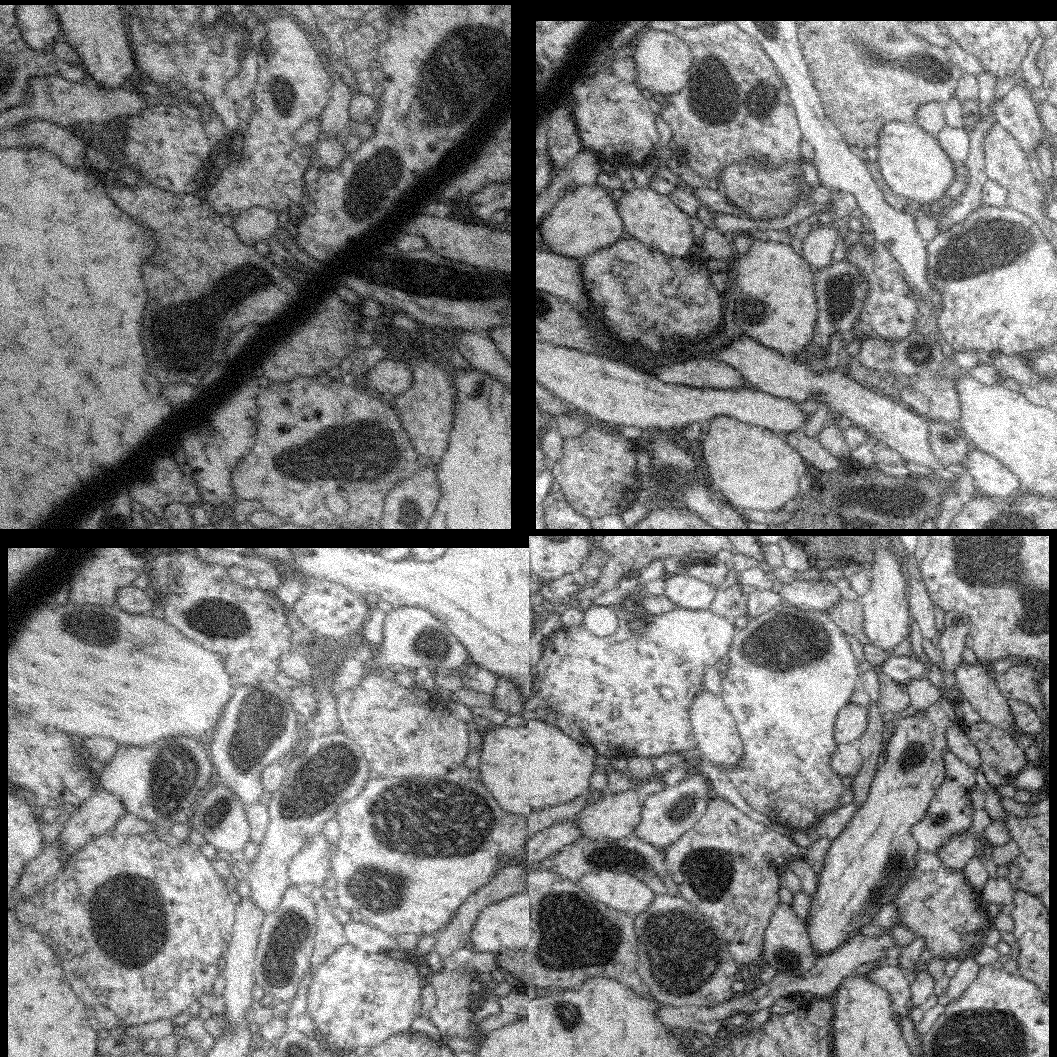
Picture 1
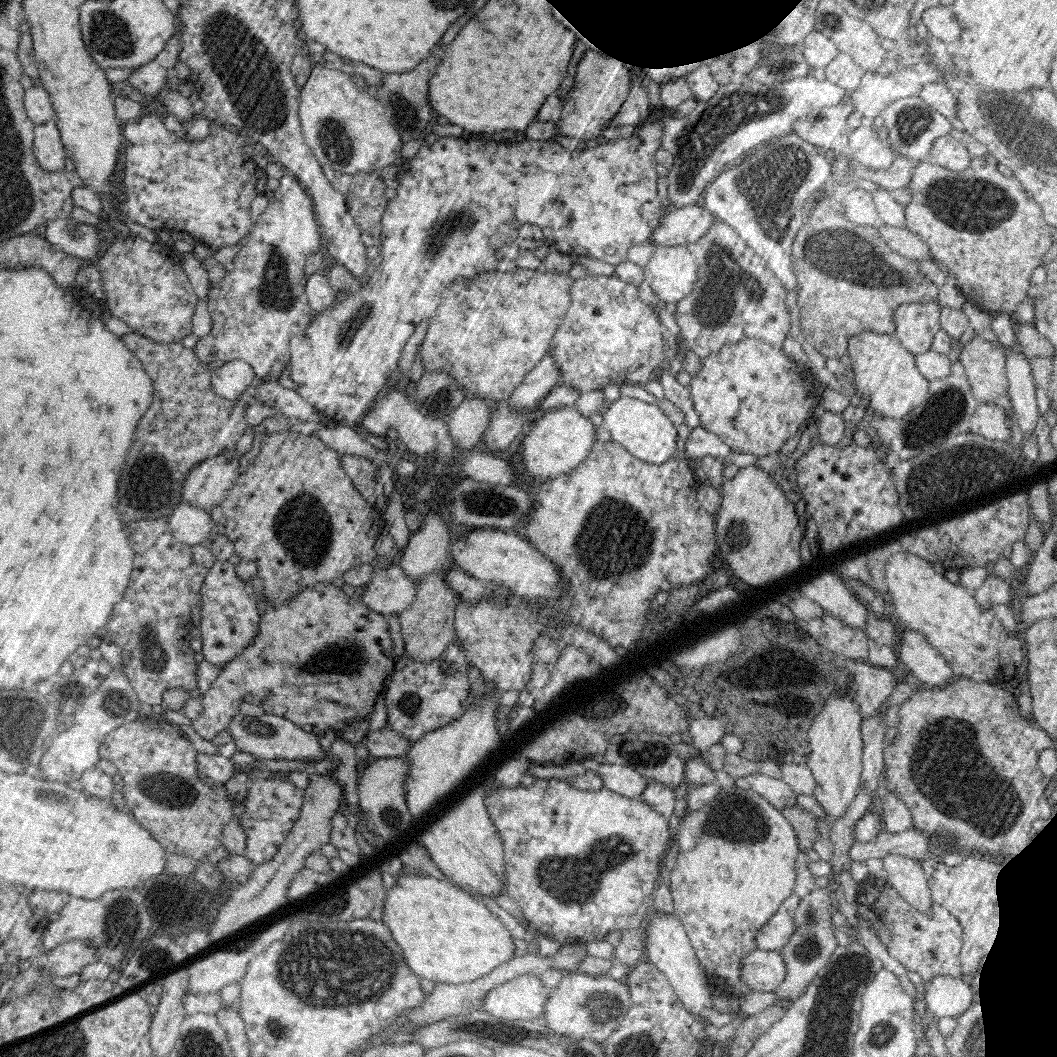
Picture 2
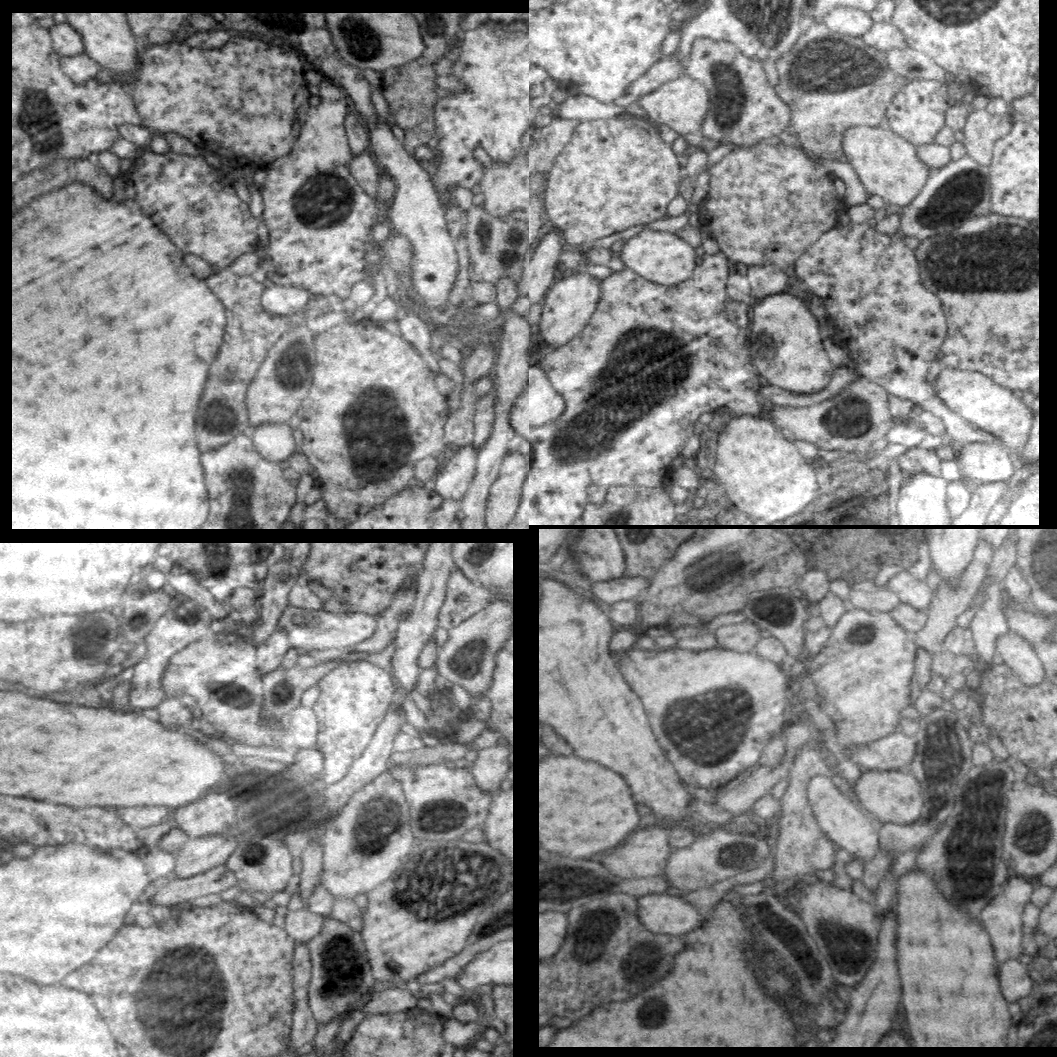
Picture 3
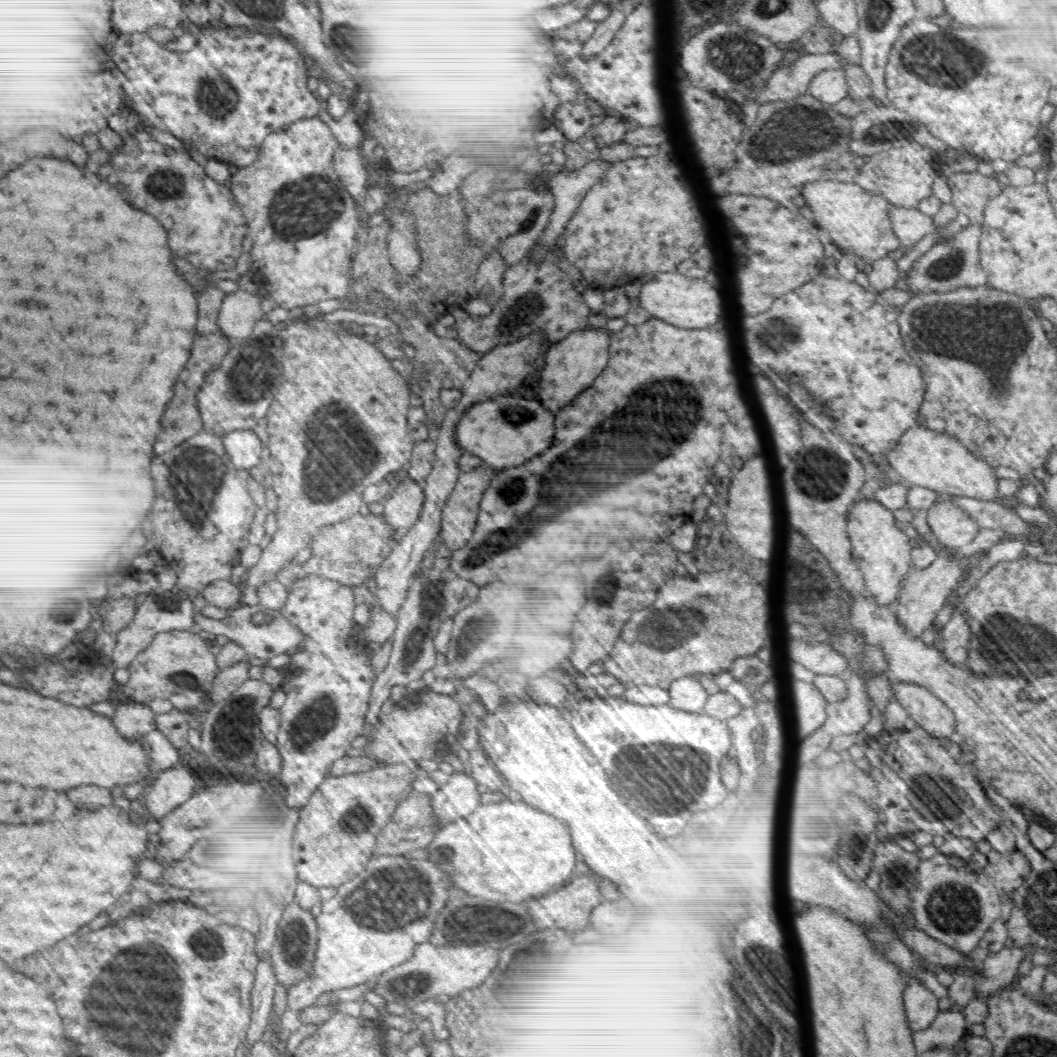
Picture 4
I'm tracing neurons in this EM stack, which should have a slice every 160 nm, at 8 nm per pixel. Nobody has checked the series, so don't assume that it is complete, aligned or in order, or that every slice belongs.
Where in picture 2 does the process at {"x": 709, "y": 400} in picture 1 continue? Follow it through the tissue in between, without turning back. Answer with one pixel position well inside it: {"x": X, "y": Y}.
{"x": 493, "y": 556}

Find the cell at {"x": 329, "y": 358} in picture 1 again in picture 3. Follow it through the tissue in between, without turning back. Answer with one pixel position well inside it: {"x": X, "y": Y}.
{"x": 373, "y": 411}

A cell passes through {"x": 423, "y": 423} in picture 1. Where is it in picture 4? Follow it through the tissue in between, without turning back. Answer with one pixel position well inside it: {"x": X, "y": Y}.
{"x": 458, "y": 514}

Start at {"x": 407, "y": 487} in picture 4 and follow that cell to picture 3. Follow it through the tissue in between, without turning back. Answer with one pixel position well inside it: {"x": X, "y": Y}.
{"x": 460, "y": 470}

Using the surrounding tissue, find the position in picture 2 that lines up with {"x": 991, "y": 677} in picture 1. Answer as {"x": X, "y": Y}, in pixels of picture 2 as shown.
{"x": 944, "y": 896}

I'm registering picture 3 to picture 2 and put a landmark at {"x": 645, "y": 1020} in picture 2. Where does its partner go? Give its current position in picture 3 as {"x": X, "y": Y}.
{"x": 805, "y": 858}

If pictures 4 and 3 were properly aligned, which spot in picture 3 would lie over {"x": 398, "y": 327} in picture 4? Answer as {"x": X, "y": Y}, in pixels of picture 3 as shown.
{"x": 414, "y": 309}

